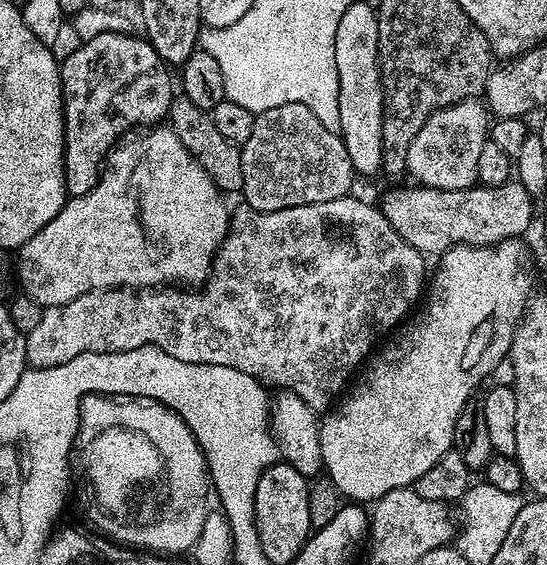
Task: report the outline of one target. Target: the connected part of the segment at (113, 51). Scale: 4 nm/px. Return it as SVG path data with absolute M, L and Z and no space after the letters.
M128 31L119 33L107 32L99 34L98 37L91 38L84 42L78 43L78 48L70 54L66 60L60 61L61 66L61 101L63 102L63 118L65 119L65 191L70 197L82 196L87 194L97 184L97 177L101 174L101 169L105 163L105 157L113 149L113 145L121 139L122 136L140 129L142 126L157 126L162 123L169 115L169 107L175 95L175 80L169 77L171 72L170 65L159 58L159 54L150 46L148 40L140 35L129 36Z

